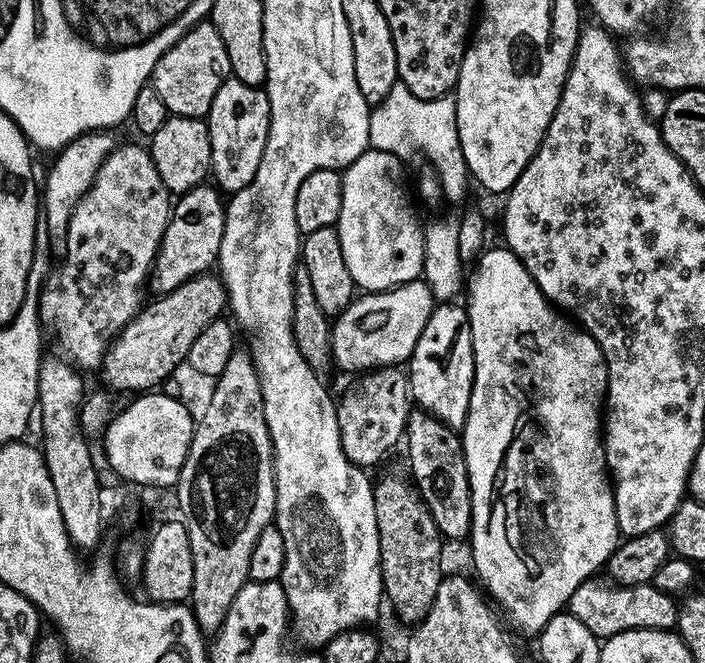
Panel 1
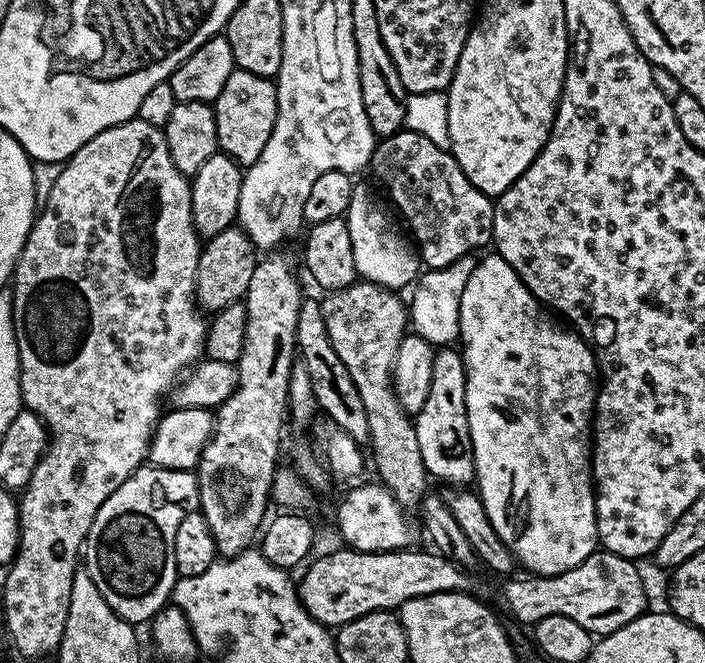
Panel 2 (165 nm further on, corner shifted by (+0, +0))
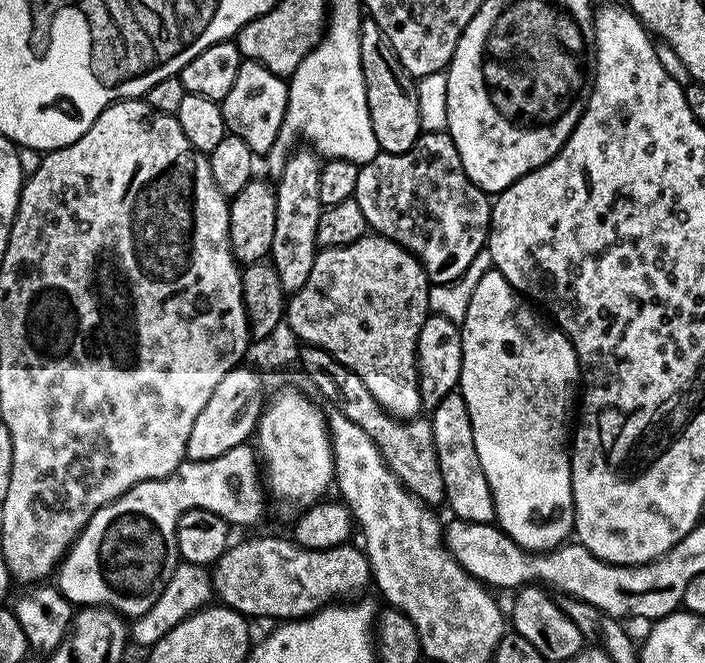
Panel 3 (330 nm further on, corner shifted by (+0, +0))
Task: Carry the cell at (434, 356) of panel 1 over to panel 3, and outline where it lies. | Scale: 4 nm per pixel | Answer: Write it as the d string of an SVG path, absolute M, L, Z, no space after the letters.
M459 391L452 392L438 406L431 409L430 419L434 430L434 450L438 450L438 466L442 466L442 482L447 507L452 507L451 515L458 520L471 524L491 524L496 519L496 507L492 501L492 491L486 482L486 474L482 470L482 462L478 462L478 450L474 446L474 430L470 422L470 410Z

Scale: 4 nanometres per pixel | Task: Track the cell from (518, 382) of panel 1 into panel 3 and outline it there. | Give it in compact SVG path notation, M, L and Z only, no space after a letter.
M495 270L482 274L475 286L460 337L462 374L458 391L470 410L478 462L482 462L496 507L495 523L519 548L526 548L529 552L558 548L574 532L570 425L582 384L574 346L563 330L545 319L510 286L510 282L506 282L501 272Z

